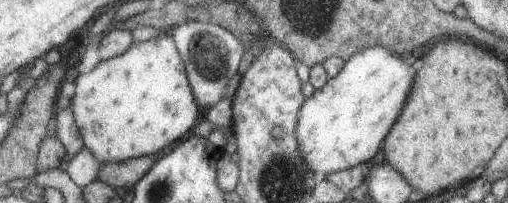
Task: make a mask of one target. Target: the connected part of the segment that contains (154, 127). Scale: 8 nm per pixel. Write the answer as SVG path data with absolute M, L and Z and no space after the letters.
M166 31L166 34L163 34L163 36L157 36L157 38L152 38L151 40L143 42L133 41L133 44L129 46L127 52L124 52L119 56L114 56L113 58L99 61L91 71L78 74L74 80L74 84L74 94L70 100L70 105L75 126L77 126L77 130L79 130L79 136L81 136L83 146L87 148L87 150L91 152L91 154L101 164L118 163L131 158L141 158L141 156L152 155L158 156L162 154L166 149L170 148L172 145L176 144L179 140L191 133L189 129L193 124L195 124L195 120L197 120L197 110L200 109L195 102L195 97L191 92L191 89L189 88L189 81L185 74L183 61L175 48L172 35L171 33L168 33L168 31Z

